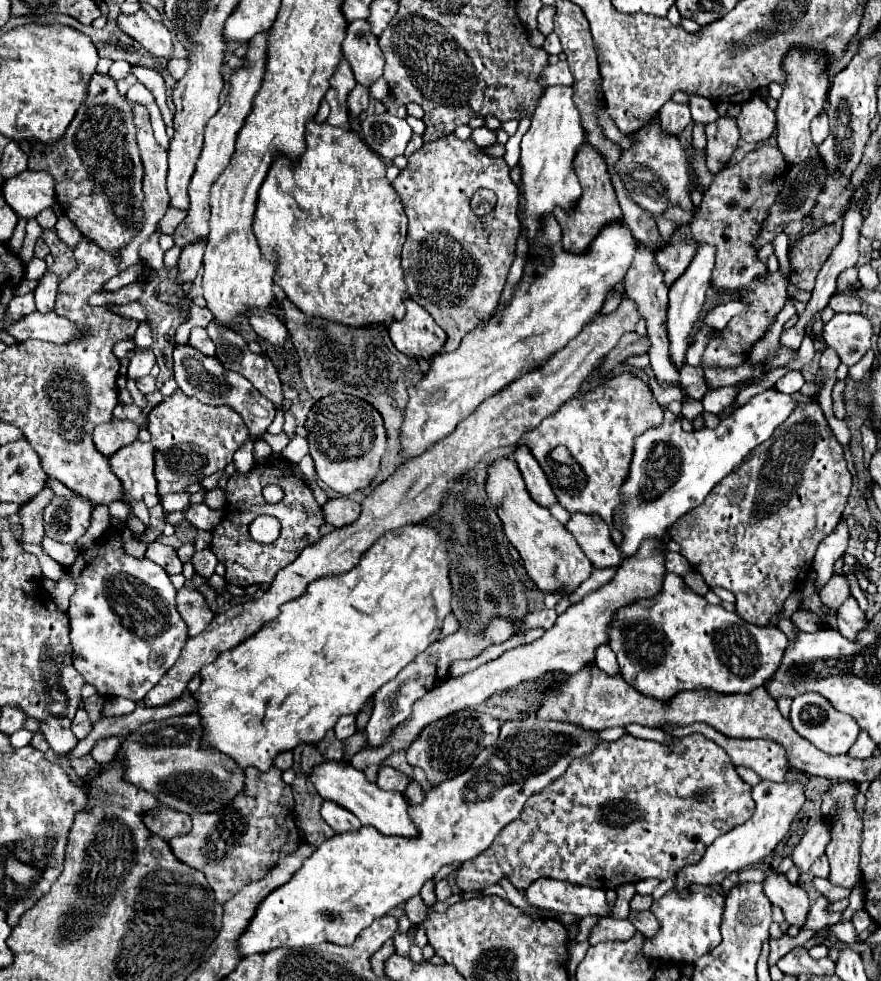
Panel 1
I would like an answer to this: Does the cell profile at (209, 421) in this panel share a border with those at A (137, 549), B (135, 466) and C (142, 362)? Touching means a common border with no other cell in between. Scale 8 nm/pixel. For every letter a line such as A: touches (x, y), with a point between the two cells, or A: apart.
A: apart
B: touches (154, 467)
C: apart

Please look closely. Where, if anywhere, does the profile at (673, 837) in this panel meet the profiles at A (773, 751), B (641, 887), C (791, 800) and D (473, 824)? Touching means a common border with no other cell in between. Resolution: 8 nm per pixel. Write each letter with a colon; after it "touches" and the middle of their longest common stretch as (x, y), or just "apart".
A: touches (717, 745)
B: touches (649, 877)
C: touches (723, 834)
D: touches (528, 799)

